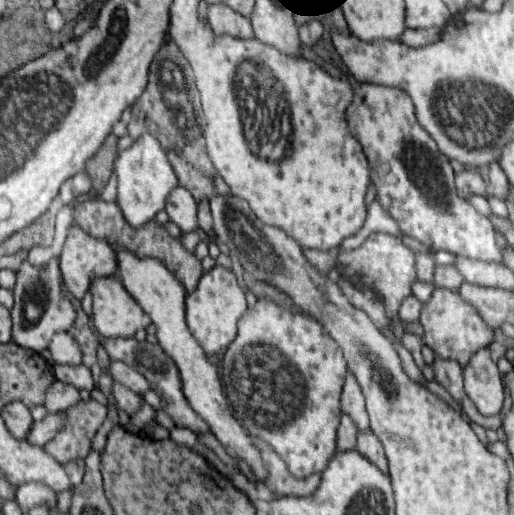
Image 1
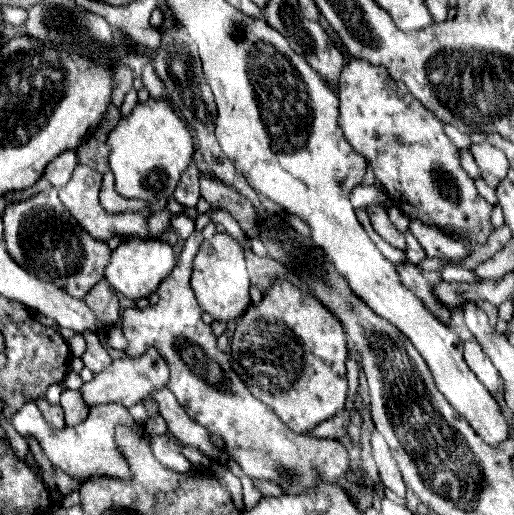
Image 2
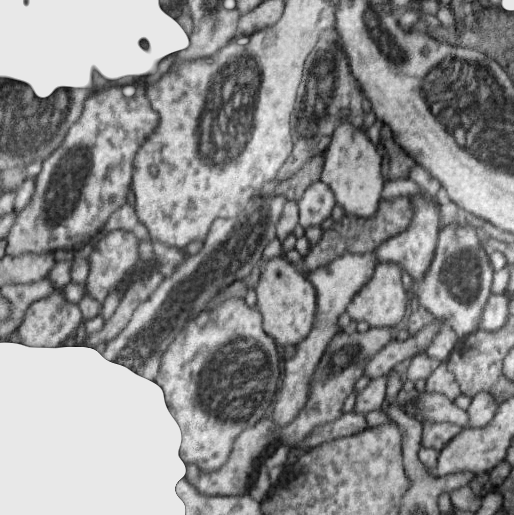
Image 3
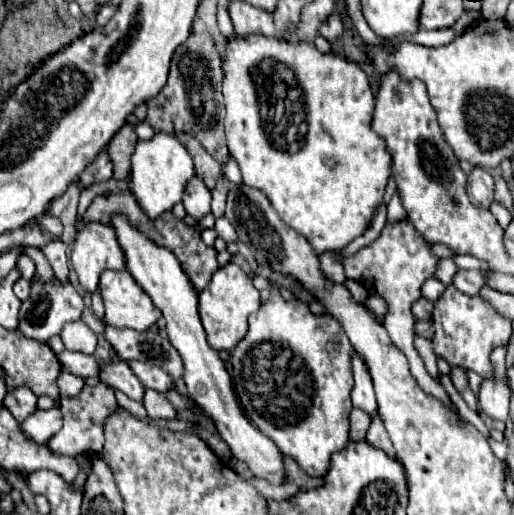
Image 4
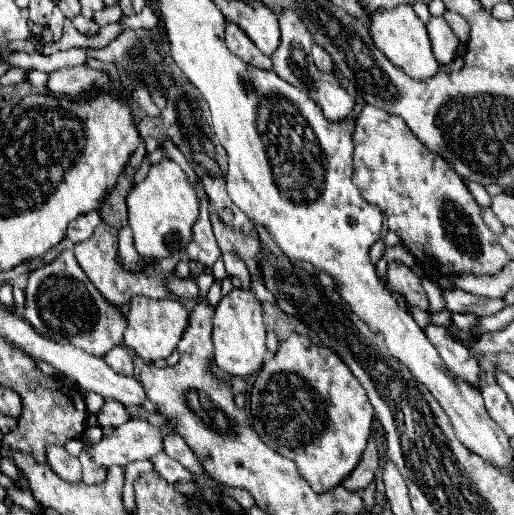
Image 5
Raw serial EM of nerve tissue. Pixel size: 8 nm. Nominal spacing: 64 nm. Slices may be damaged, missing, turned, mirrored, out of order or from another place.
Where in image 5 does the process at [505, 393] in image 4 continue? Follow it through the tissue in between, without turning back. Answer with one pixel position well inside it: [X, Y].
[497, 407]

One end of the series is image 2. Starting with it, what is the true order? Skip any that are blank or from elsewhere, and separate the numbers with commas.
2, 5, 3, 1, 4

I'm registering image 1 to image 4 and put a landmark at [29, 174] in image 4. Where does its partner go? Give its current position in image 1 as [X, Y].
[12, 186]

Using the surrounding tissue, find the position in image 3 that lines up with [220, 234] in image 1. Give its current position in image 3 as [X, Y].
[278, 228]

